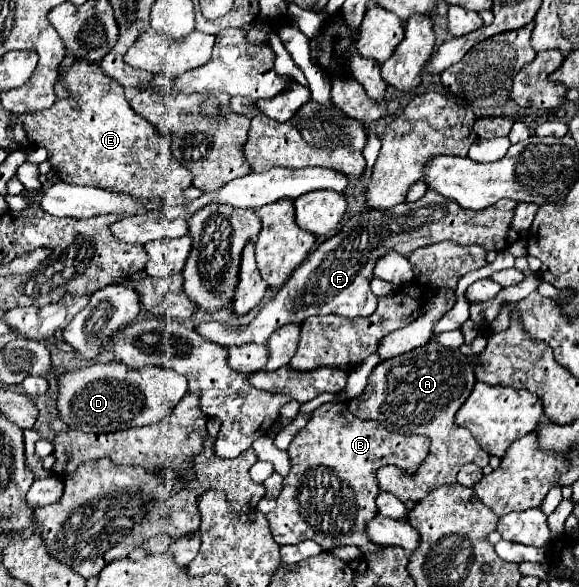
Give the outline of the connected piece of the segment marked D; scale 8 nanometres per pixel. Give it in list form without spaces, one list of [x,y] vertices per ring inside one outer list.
[[[121,363],[89,365],[71,373],[55,375],[59,385],[59,417],[85,433],[111,433],[129,427],[145,427],[165,419],[187,395],[187,379],[167,367],[127,369]]]

